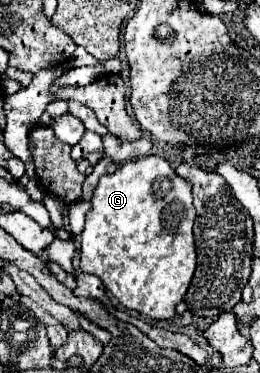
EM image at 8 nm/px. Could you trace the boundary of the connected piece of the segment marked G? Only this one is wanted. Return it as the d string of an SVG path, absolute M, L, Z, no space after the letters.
M158 155L140 157L120 165L112 175L100 177L92 211L86 213L86 225L80 235L80 269L100 277L104 287L128 309L144 313L150 319L172 319L176 305L186 295L196 269L196 249L192 225L196 209L192 205L192 185L176 177L170 163Z

